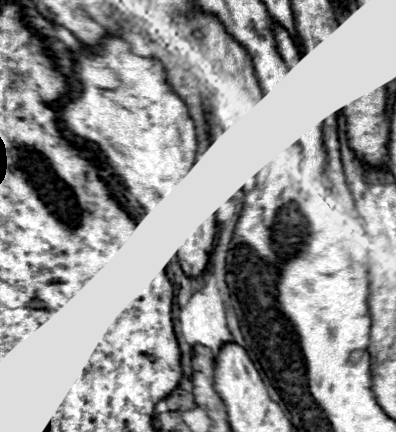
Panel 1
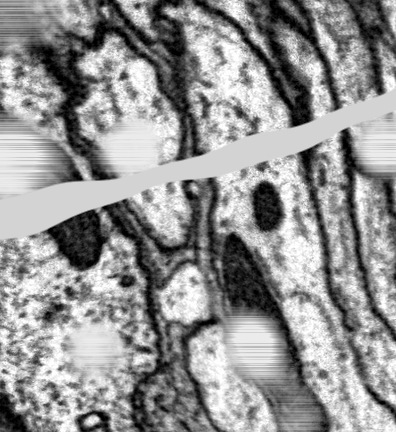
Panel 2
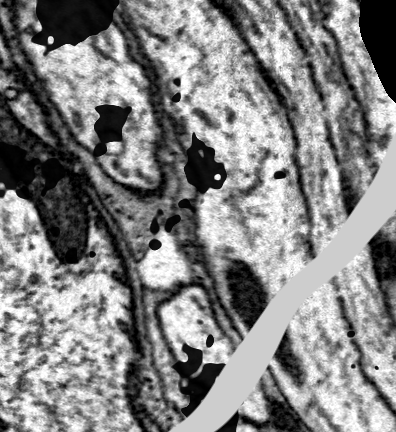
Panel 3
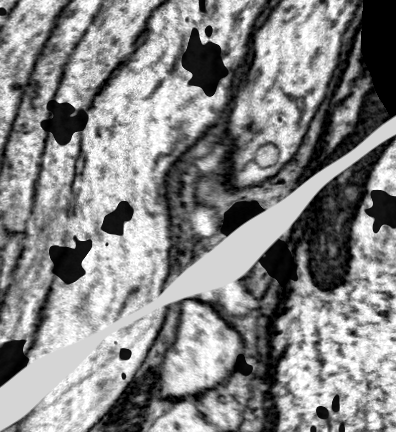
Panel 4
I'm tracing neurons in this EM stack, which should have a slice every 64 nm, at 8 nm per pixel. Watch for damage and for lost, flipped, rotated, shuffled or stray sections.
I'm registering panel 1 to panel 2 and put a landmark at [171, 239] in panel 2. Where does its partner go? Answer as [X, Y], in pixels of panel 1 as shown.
[193, 254]

